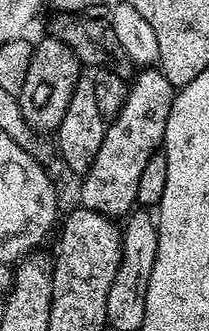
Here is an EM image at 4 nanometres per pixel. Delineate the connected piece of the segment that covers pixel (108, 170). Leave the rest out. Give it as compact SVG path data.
M153 70L142 71L139 75L137 72L133 76L124 109L120 109L115 119L107 122L104 145L100 145L96 161L92 161L85 175L81 176L81 206L101 215L125 217L135 210L138 202L136 185L140 185L140 173L144 173L144 165L148 165L148 161L163 146L166 138L166 126L172 113L176 89L170 84L168 77L162 75L161 70Z

